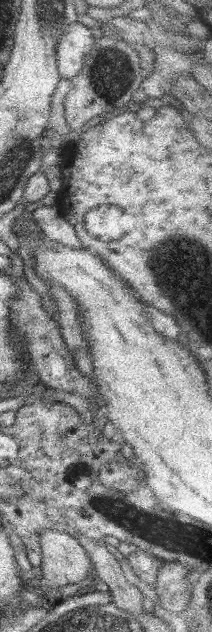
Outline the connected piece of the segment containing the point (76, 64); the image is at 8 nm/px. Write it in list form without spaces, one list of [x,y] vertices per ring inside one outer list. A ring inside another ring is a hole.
[[[76,21],[61,33],[56,45],[56,63],[60,77],[72,79],[84,65],[84,54],[94,45],[96,39],[90,28]]]

